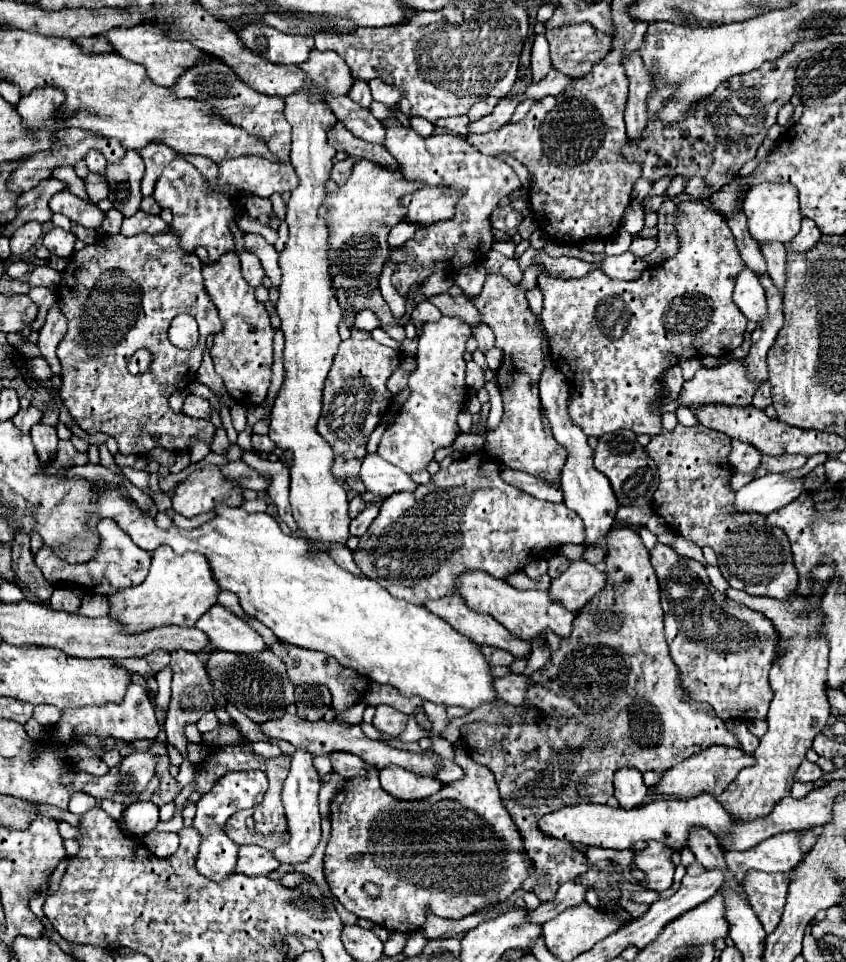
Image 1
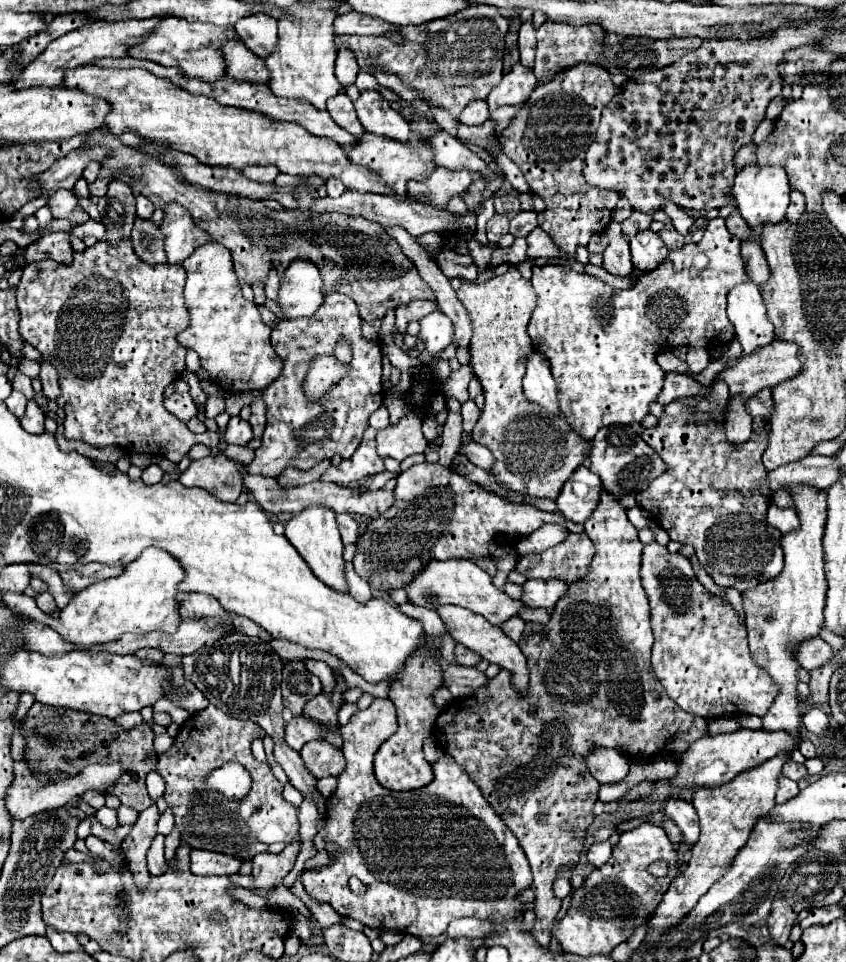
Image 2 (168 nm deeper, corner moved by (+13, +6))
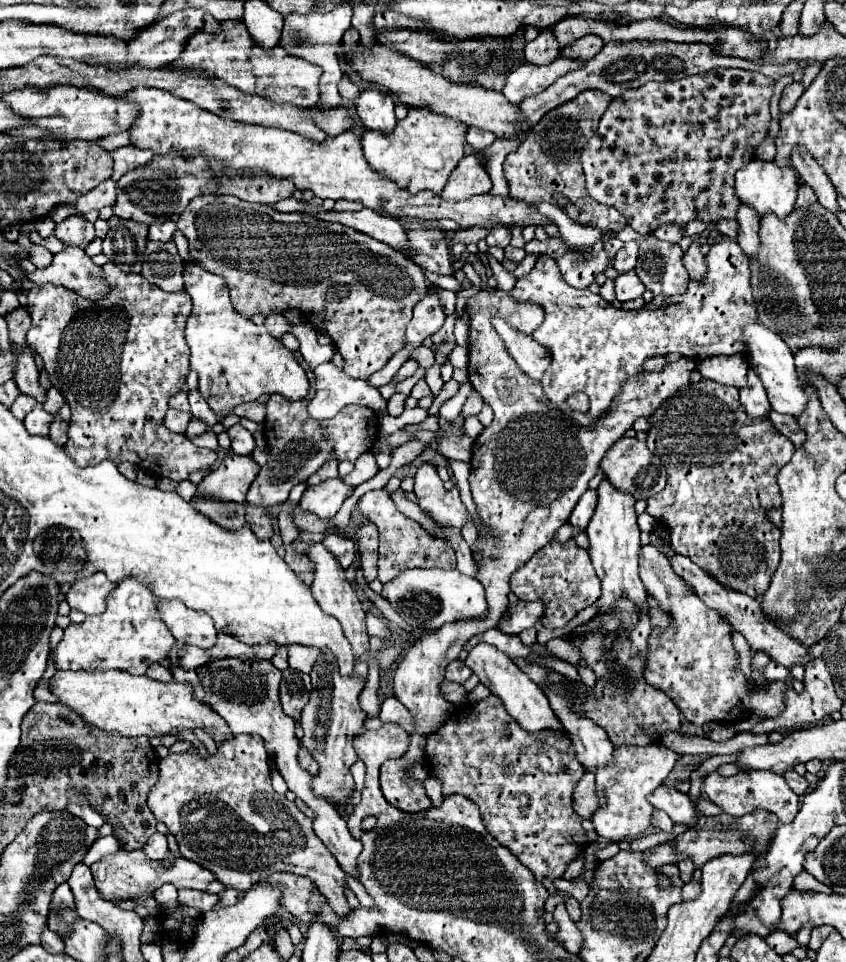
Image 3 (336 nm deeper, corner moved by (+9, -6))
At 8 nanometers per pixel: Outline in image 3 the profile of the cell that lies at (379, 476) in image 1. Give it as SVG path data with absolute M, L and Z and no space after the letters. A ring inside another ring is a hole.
M335 478L335 480L327 480L319 486L311 486L303 492L301 496L301 502L299 506L305 510L305 512L311 512L315 516L319 516L321 520L331 520L343 500L351 494L351 486L347 486L341 478Z

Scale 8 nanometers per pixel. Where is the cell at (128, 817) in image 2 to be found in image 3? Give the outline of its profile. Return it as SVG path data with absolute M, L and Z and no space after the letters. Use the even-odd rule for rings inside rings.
M105 836L105 838L97 838L95 844L89 848L87 856L85 856L85 864L91 866L93 862L97 862L101 856L107 856L107 854L115 854L119 850L119 844L113 836Z

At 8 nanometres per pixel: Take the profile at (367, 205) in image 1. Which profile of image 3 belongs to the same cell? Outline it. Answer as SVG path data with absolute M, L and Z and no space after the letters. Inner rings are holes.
M409 108L409 114L397 122L395 130L391 134L381 134L381 132L371 132L365 130L363 134L363 152L367 162L381 172L387 178L397 180L397 184L401 188L409 188L411 192L419 192L419 190L433 190L433 192L441 192L447 184L449 174L457 168L459 160L465 156L465 134L467 134L469 126L459 122L459 120L451 120L443 114L435 114L429 108Z

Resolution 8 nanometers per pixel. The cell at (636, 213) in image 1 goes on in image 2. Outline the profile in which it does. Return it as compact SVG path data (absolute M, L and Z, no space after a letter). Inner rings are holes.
M633 212L627 220L621 222L621 228L623 228L623 234L627 238L631 238L631 236L635 236L635 232L649 228L649 224L651 224L651 216L649 214L645 214L645 212Z

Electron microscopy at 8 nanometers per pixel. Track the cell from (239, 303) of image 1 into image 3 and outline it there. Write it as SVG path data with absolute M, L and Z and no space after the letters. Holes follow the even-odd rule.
M187 264L183 272L185 290L193 300L185 336L191 348L191 370L199 376L199 392L217 414L225 416L235 406L255 402L261 394L281 394L287 400L303 400L309 394L305 370L297 364L291 350L275 340L265 326L239 316L229 302L227 284L199 264Z

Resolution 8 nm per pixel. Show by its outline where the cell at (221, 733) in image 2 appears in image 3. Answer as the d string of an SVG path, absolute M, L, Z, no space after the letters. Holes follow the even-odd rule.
M239 734L217 746L215 756L201 760L199 754L169 754L159 762L159 780L147 796L149 810L163 822L177 838L181 856L195 860L203 868L211 870L217 882L247 892L253 884L273 872L291 872L311 878L339 918L345 918L351 908L345 898L347 876L339 868L337 860L323 848L323 842L313 832L313 820L295 808L285 796L277 794L271 786L269 756L263 746L263 738L255 734Z

